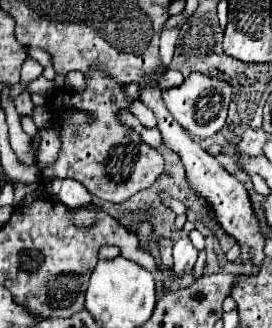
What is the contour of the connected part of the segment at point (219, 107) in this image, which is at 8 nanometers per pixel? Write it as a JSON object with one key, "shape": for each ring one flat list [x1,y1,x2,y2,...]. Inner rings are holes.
{"shape":[[193,72,185,78,185,82,179,88,171,88,163,92,163,102,173,114,173,118,191,134,199,138,207,138,217,134,227,120,227,106,231,102,231,86,227,82,221,82,217,78,209,78,205,74]]}

